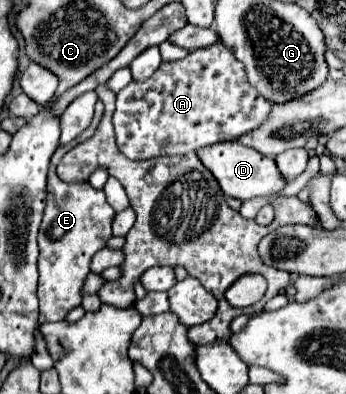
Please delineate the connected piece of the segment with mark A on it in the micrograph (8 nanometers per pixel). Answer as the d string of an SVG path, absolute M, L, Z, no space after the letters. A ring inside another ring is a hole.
M223 43L191 51L185 59L161 63L147 81L131 81L117 93L117 109L113 115L117 145L129 159L151 159L159 155L185 155L189 151L209 147L221 141L233 141L253 131L267 119L271 103L247 81L245 67Z

